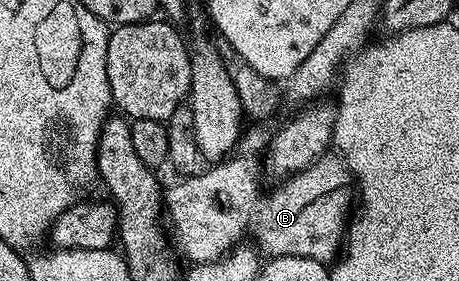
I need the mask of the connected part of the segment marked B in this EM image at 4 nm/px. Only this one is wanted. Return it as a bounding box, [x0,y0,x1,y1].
[164,157,356,264]

